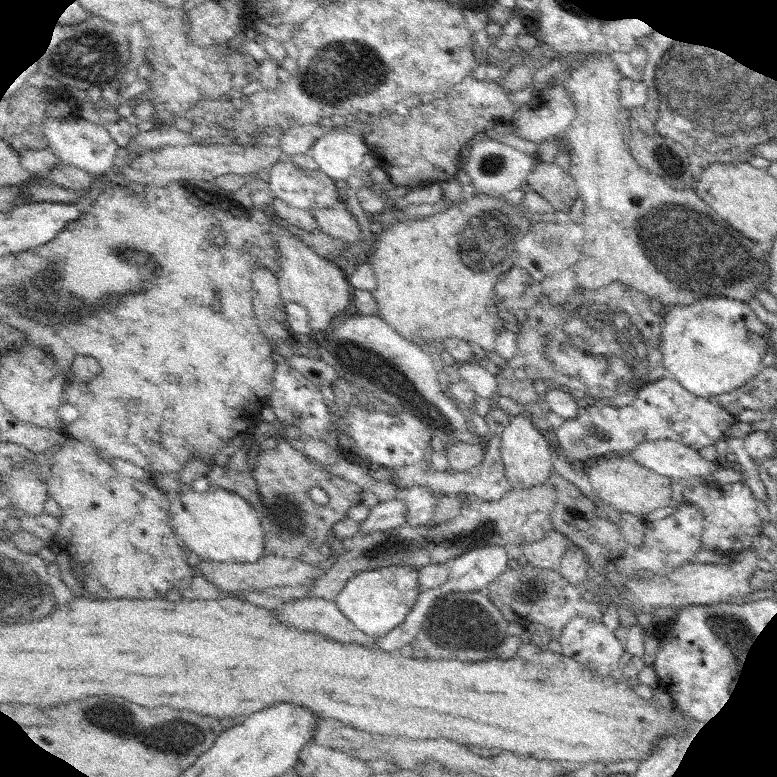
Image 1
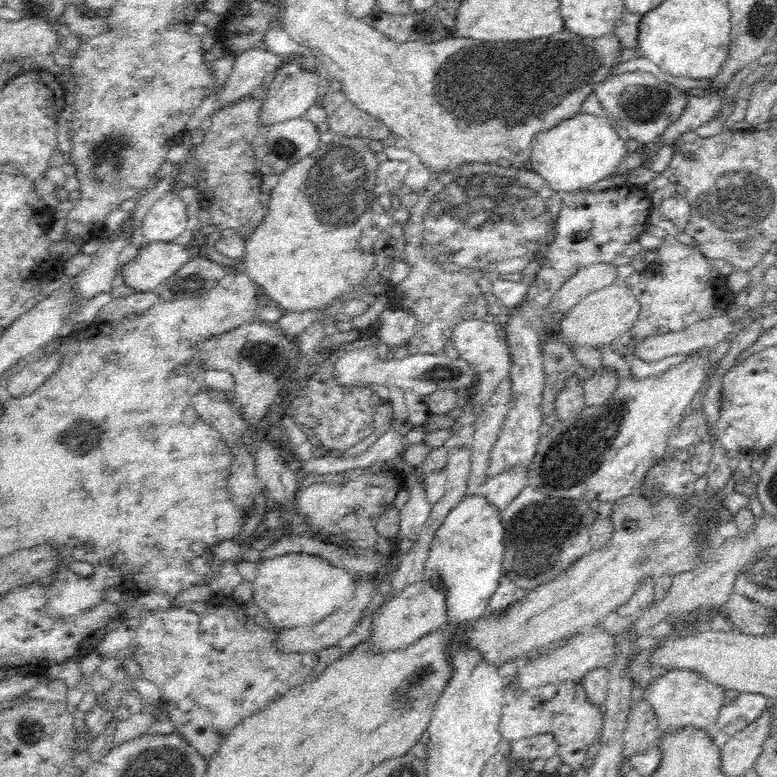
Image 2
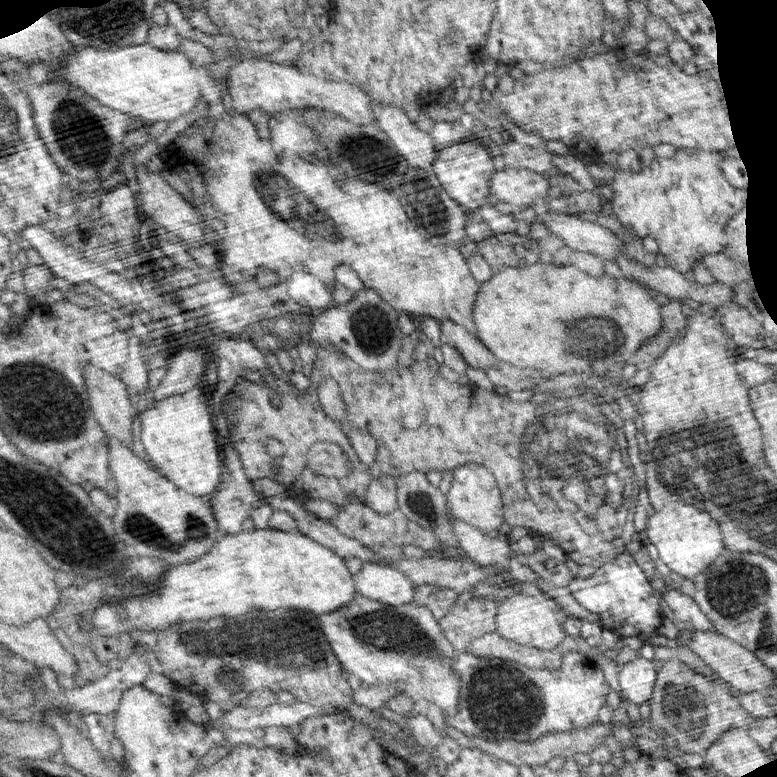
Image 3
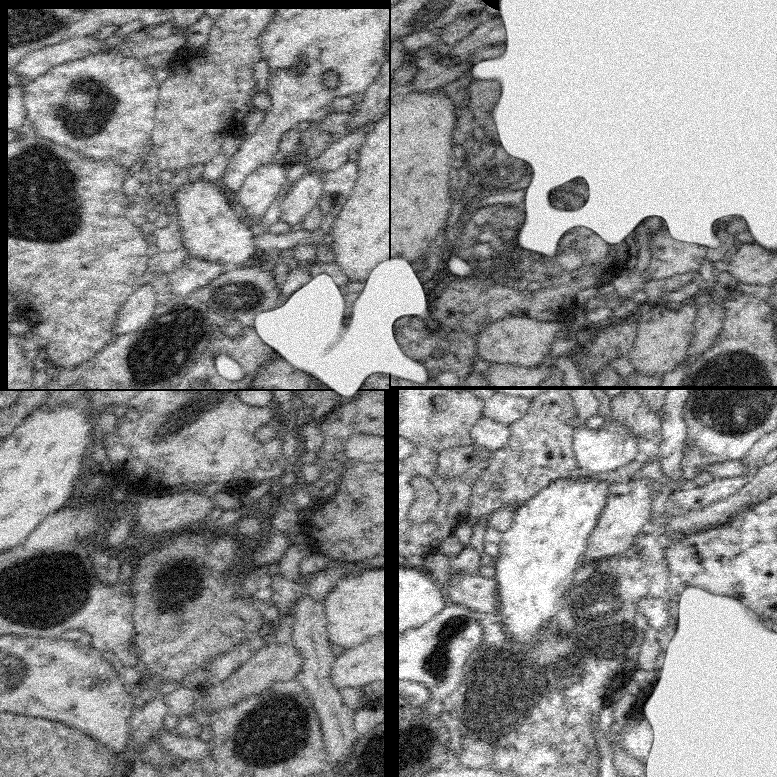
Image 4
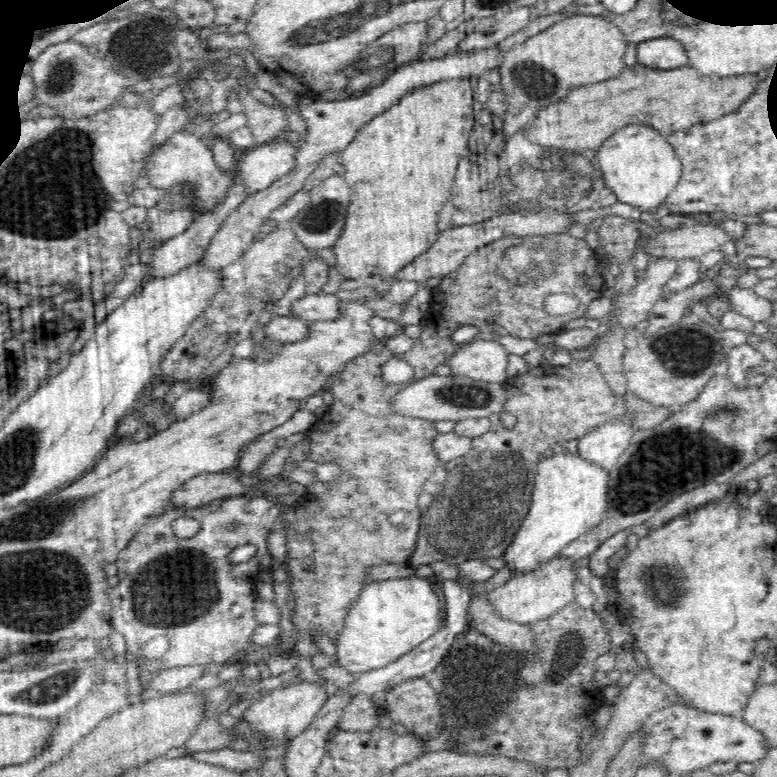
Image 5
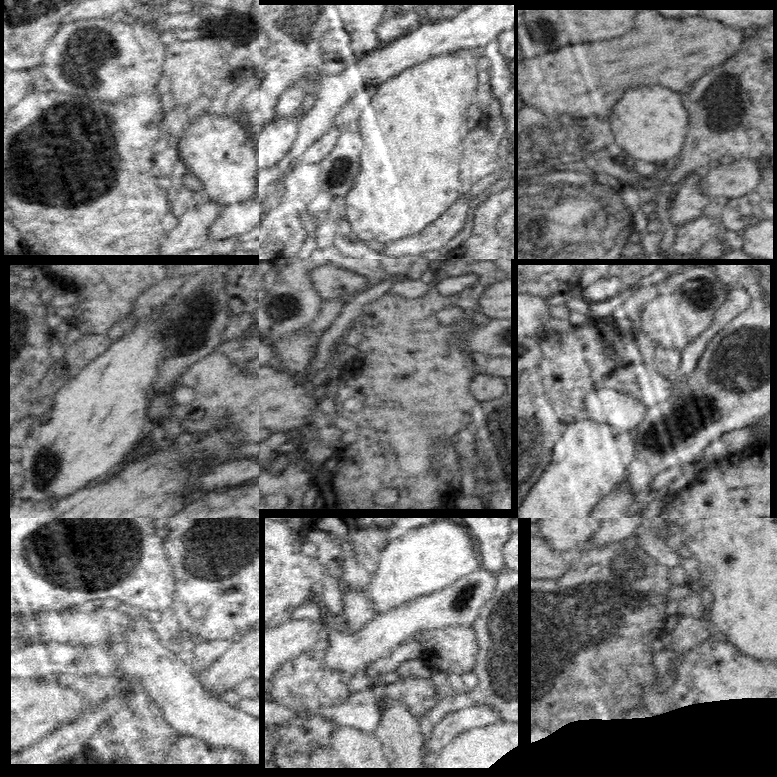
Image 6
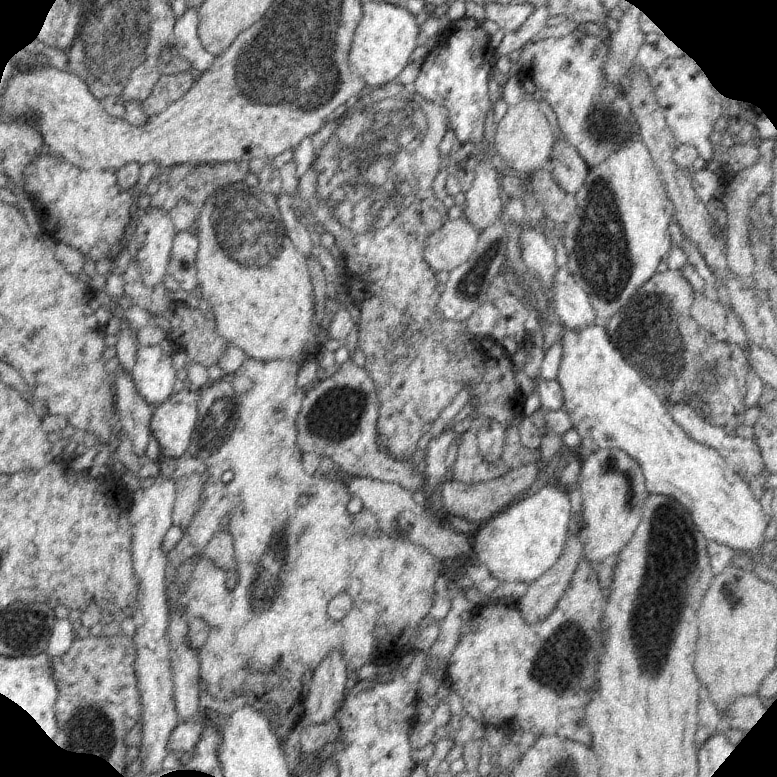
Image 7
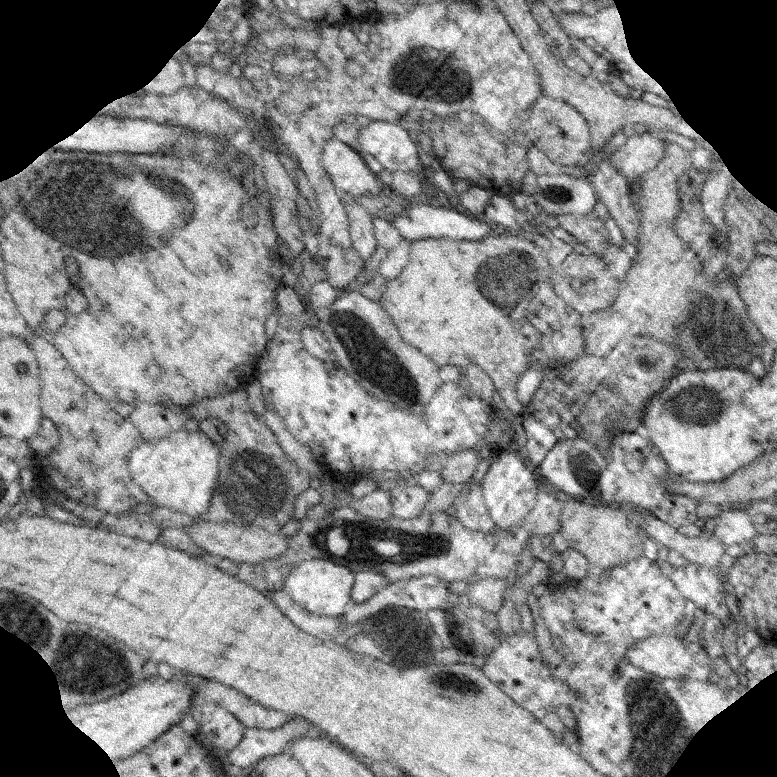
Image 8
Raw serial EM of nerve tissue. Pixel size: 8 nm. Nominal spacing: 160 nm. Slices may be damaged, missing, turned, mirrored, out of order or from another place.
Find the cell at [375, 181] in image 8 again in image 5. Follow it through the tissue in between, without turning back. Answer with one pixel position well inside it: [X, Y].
[185, 159]

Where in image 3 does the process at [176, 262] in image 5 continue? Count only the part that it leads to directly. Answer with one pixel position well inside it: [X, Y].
[275, 89]

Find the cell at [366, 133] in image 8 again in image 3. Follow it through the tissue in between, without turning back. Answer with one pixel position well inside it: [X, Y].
[517, 187]

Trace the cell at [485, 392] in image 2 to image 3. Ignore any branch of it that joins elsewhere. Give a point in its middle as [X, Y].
[475, 497]

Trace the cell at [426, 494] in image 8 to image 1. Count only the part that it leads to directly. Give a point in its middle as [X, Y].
[421, 502]

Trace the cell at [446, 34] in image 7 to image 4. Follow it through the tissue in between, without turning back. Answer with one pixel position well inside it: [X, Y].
[673, 251]

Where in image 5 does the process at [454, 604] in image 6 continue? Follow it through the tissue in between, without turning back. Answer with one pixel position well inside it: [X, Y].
[287, 713]

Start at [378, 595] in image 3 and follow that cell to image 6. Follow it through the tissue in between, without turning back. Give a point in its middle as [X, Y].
[603, 405]

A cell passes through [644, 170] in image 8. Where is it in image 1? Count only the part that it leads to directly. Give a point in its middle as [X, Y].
[552, 113]

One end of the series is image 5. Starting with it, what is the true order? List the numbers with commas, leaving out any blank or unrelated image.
5, 6, 4, 3, 7, 2, 1, 8

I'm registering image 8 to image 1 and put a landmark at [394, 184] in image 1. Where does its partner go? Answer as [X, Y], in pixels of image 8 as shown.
[446, 193]

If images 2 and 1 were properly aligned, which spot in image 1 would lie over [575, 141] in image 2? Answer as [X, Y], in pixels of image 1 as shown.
[720, 341]

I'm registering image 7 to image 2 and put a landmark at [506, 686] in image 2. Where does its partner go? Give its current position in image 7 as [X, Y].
[728, 458]

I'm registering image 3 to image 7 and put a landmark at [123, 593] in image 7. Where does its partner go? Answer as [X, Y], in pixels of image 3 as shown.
[327, 47]

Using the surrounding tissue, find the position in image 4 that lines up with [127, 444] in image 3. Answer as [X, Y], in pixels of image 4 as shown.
[342, 655]

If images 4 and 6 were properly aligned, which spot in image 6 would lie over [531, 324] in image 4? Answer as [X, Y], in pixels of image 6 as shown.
[542, 295]

